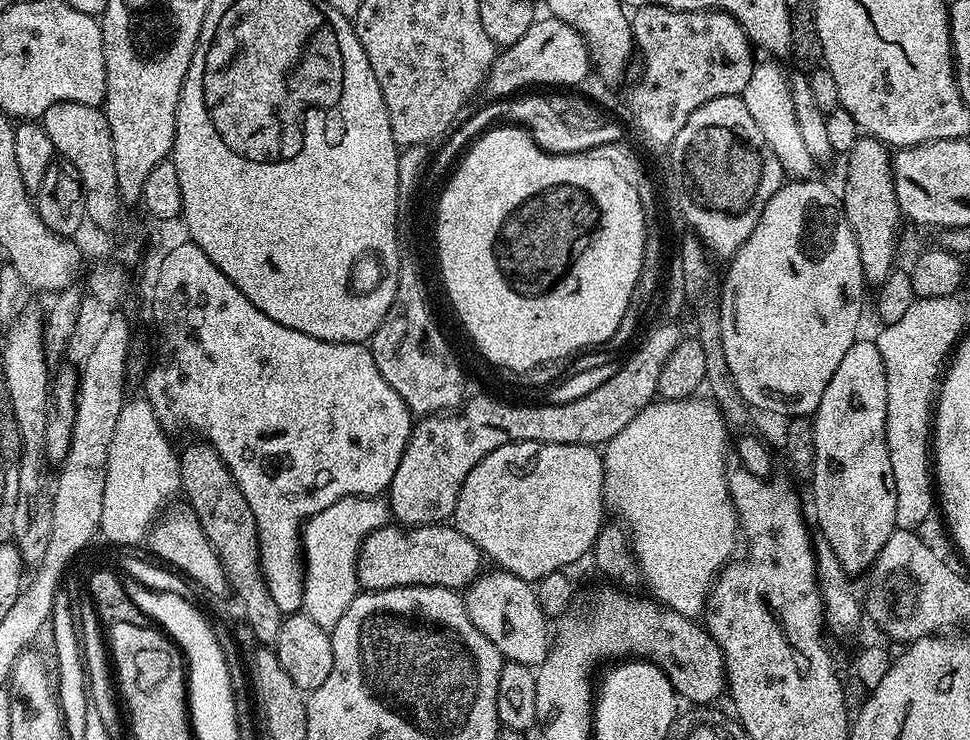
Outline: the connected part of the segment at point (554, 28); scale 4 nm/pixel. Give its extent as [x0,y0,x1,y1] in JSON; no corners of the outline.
[483,19,590,98]

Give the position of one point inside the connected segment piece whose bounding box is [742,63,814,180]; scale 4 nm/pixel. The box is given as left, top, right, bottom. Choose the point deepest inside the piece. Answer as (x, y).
(767, 95)

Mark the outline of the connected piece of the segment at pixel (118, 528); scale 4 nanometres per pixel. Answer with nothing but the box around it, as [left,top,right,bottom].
[100,398,180,544]

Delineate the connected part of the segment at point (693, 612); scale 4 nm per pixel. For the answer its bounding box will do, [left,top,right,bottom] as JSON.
[602,394,738,618]

